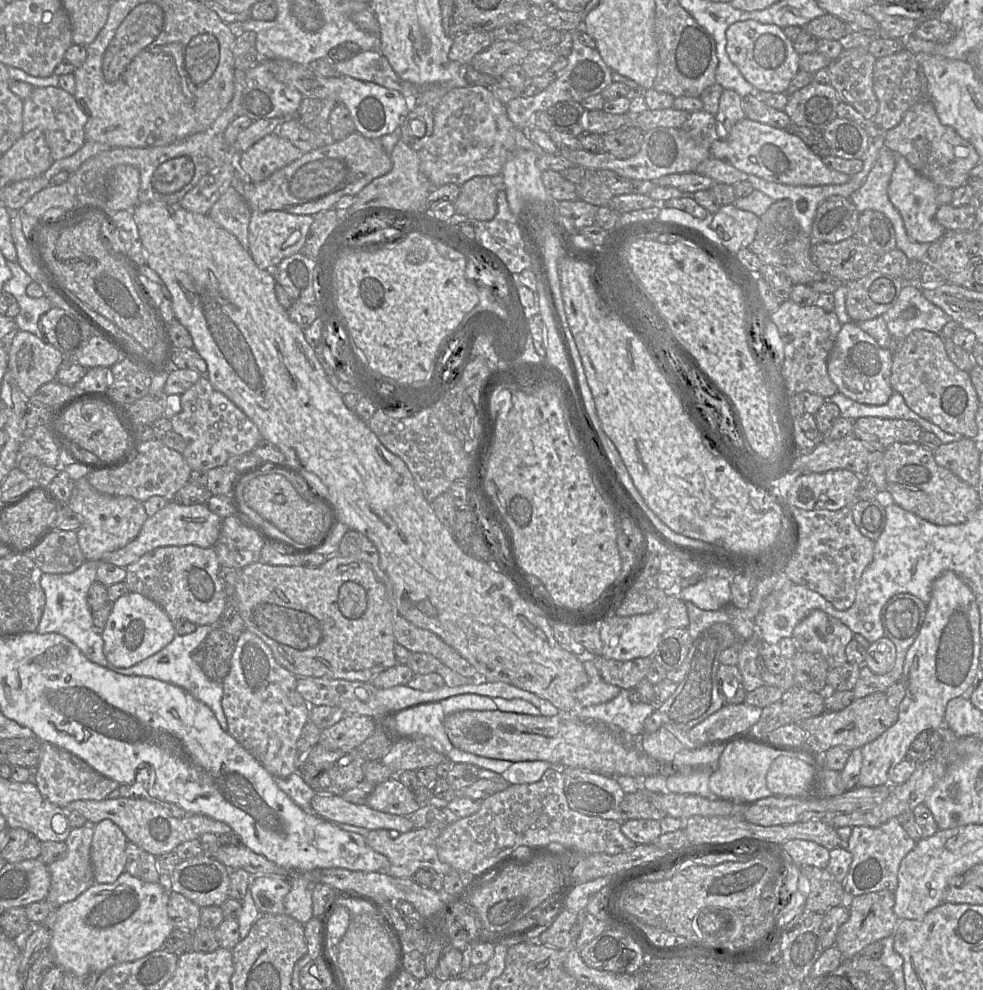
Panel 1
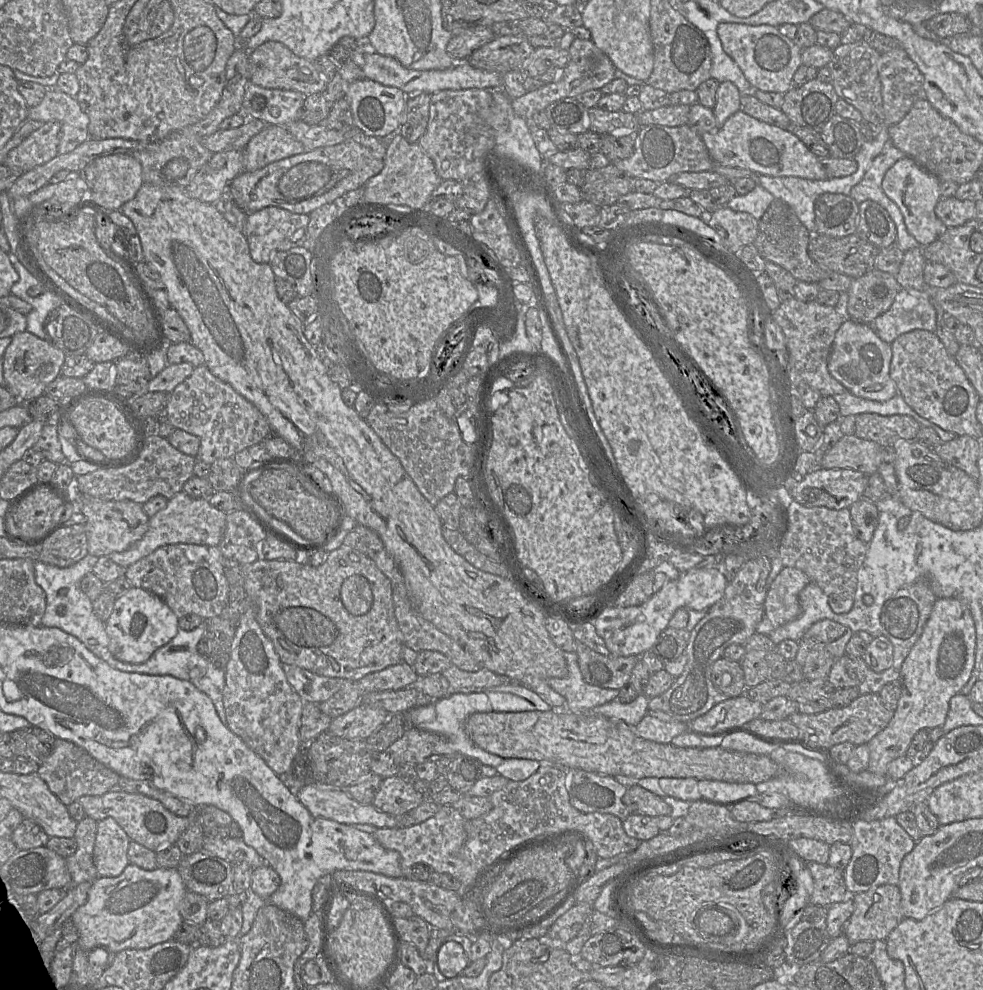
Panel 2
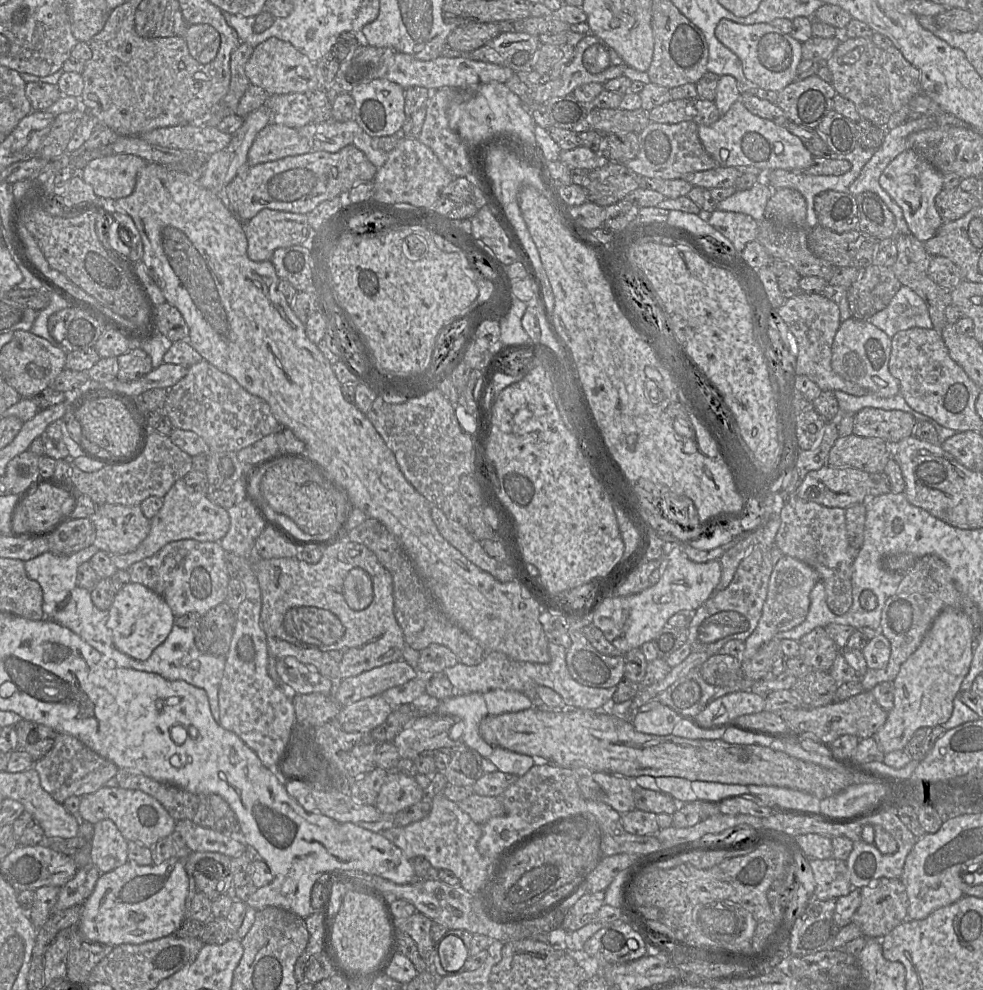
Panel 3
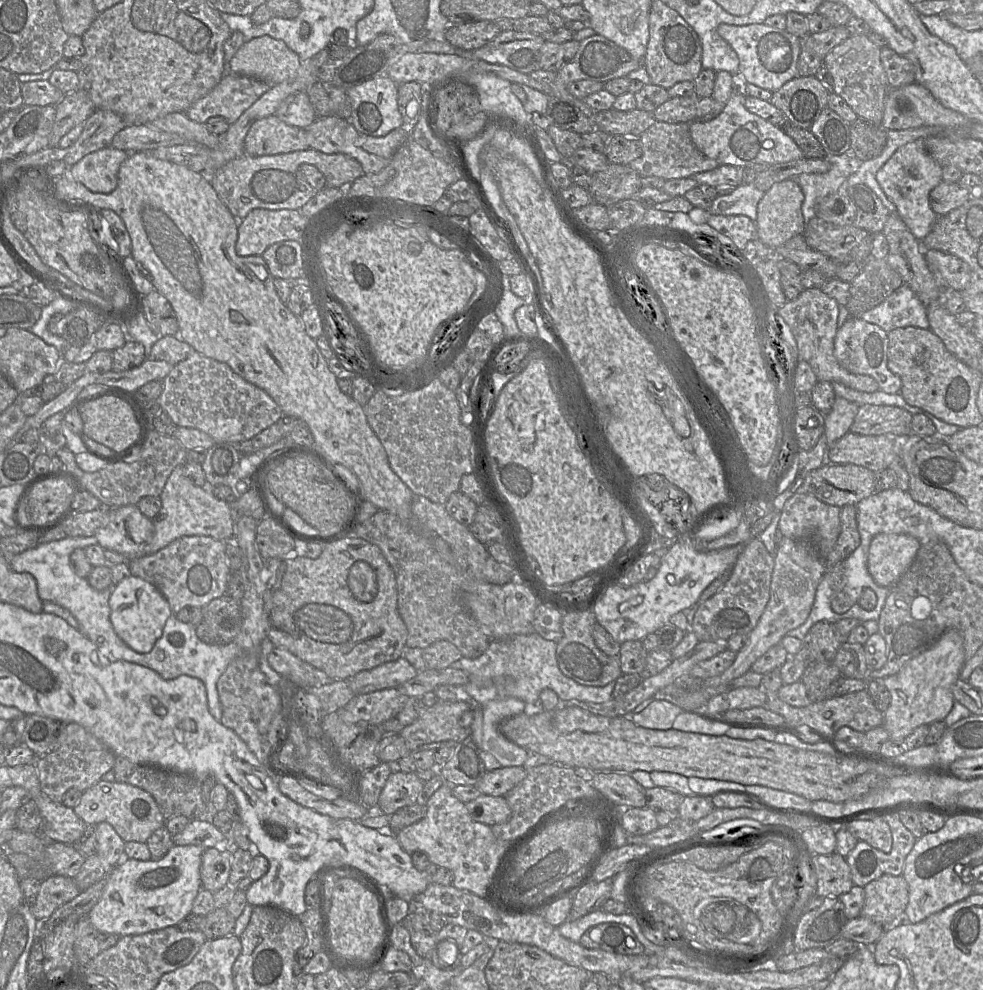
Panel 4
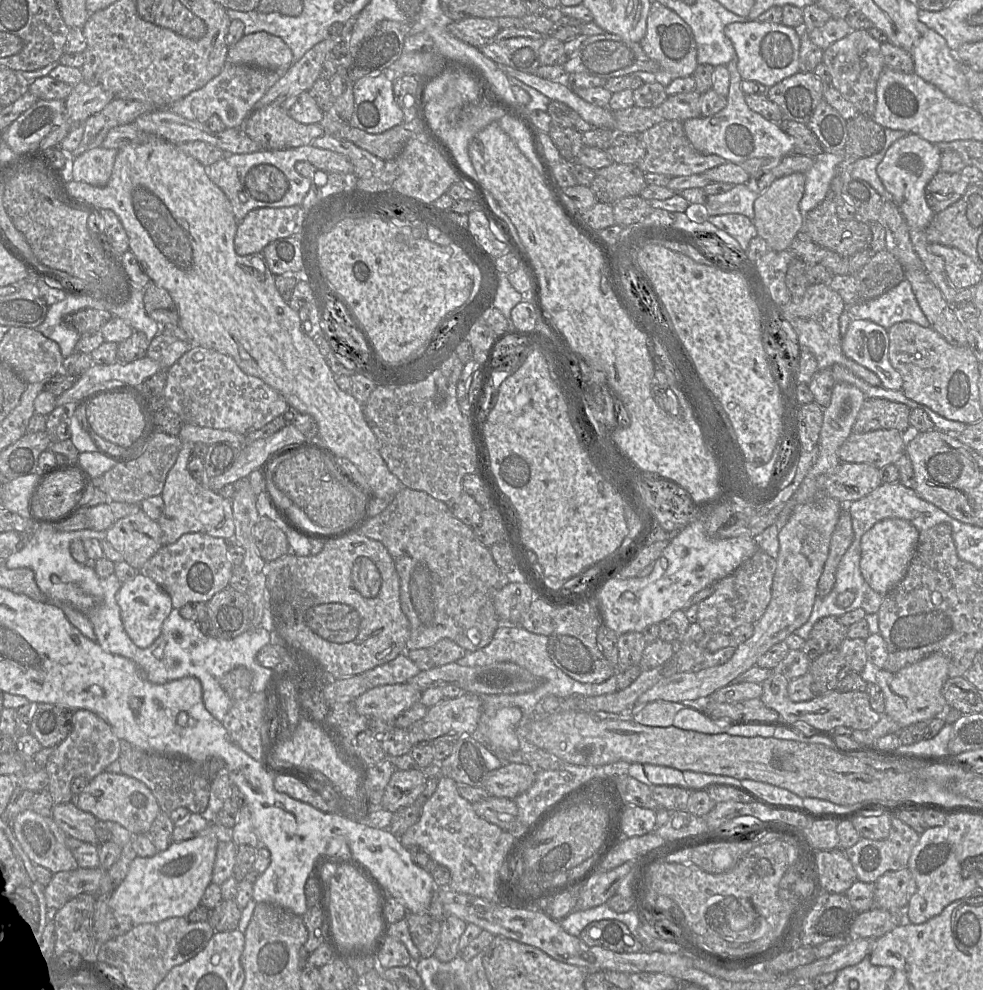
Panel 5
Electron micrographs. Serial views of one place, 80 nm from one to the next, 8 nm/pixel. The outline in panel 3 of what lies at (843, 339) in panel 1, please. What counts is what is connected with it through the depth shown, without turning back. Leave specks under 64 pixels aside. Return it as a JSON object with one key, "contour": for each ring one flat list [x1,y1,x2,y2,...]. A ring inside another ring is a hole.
{"contour":[[853,317,840,323,832,344,831,367,843,379,882,398,892,397,900,391,899,382,889,372,891,338,869,321]]}

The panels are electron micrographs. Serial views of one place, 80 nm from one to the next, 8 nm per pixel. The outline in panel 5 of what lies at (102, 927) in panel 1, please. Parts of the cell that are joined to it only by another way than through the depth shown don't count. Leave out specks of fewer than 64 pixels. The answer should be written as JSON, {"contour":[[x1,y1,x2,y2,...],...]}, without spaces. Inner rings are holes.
{"contour":[[212,821,195,838,172,842,168,849,151,858,134,858,126,876,108,899,109,909,118,923,132,926,157,923,168,918,186,917,196,909,206,888,212,883,216,850,224,834,218,823]]}

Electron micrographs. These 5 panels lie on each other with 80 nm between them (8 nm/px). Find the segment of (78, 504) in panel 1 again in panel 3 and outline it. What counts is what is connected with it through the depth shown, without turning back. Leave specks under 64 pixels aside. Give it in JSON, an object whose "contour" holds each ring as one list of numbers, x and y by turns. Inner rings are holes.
{"contour":[[97,505,90,519,95,527,93,545,107,554,127,554,135,551,150,532,150,520,143,514,140,505]]}

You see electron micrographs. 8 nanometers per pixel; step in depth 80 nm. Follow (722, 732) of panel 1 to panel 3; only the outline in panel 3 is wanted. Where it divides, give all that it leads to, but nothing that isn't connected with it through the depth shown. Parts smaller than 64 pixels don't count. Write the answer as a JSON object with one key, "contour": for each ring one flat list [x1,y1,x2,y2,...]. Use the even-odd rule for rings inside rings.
{"contour":[[751,691,728,693,711,702,693,720,702,728,716,728,736,723,736,718,765,710,765,697]]}

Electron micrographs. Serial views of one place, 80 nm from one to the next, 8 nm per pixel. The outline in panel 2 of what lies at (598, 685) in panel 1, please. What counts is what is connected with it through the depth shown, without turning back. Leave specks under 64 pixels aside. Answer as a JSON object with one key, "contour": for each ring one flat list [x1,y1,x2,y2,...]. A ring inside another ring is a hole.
{"contour":[[564,651,567,663,567,676,551,678,548,684,566,699,567,709,571,712,588,712,596,706,606,704,619,695,619,690,601,688,588,684,580,671,576,652]]}

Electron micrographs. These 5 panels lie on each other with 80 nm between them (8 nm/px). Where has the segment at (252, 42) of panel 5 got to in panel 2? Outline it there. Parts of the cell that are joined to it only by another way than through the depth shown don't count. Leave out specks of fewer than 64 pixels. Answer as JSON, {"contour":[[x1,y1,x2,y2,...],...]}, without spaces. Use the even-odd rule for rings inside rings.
{"contour":[[277,41,261,44,250,56,250,82,263,88,294,90,305,96,322,93,328,81,317,71,313,61,297,56,287,46]]}

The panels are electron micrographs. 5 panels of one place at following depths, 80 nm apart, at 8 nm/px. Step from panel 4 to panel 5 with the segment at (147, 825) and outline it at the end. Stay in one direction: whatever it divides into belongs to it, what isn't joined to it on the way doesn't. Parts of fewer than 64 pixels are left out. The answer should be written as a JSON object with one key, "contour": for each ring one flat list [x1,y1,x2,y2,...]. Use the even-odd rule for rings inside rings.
{"contour":[[102,772,87,782,75,800,75,806,99,821,115,822,133,836,147,834,160,808,152,792,140,781,122,773]]}

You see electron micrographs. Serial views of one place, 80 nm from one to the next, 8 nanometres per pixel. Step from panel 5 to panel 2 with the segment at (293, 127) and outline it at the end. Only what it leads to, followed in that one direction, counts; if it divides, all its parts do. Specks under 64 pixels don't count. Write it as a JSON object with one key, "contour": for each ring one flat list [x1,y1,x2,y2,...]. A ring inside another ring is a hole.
{"contour":[[267,125,243,150,243,171,256,171,270,163,306,152,285,126]]}

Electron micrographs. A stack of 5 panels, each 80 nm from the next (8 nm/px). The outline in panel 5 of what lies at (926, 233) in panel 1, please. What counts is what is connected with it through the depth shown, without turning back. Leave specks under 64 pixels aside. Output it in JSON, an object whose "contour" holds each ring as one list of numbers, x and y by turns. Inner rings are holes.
{"contour":[[909,133,888,148,877,166,877,175,888,192,889,199,898,206,909,228,925,231,933,219,935,213,927,204,925,187,940,170,941,153,939,145]]}

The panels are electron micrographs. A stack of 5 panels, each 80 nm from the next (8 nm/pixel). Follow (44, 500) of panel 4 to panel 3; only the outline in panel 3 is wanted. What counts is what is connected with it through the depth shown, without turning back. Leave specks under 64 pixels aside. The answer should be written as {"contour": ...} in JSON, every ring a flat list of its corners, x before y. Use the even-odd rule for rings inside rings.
{"contour":[[49,484,41,485,26,497,20,497,12,513,13,534,26,536,48,529,59,518,66,497,65,491]]}

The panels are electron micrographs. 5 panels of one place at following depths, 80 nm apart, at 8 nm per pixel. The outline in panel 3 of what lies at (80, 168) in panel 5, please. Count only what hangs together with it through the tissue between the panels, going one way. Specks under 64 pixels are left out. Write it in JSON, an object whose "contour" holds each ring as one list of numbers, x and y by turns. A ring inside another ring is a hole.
{"contour":[[113,154,95,158,79,172,94,193,105,199,120,199,132,194,139,172,146,166,143,158,132,154]]}

